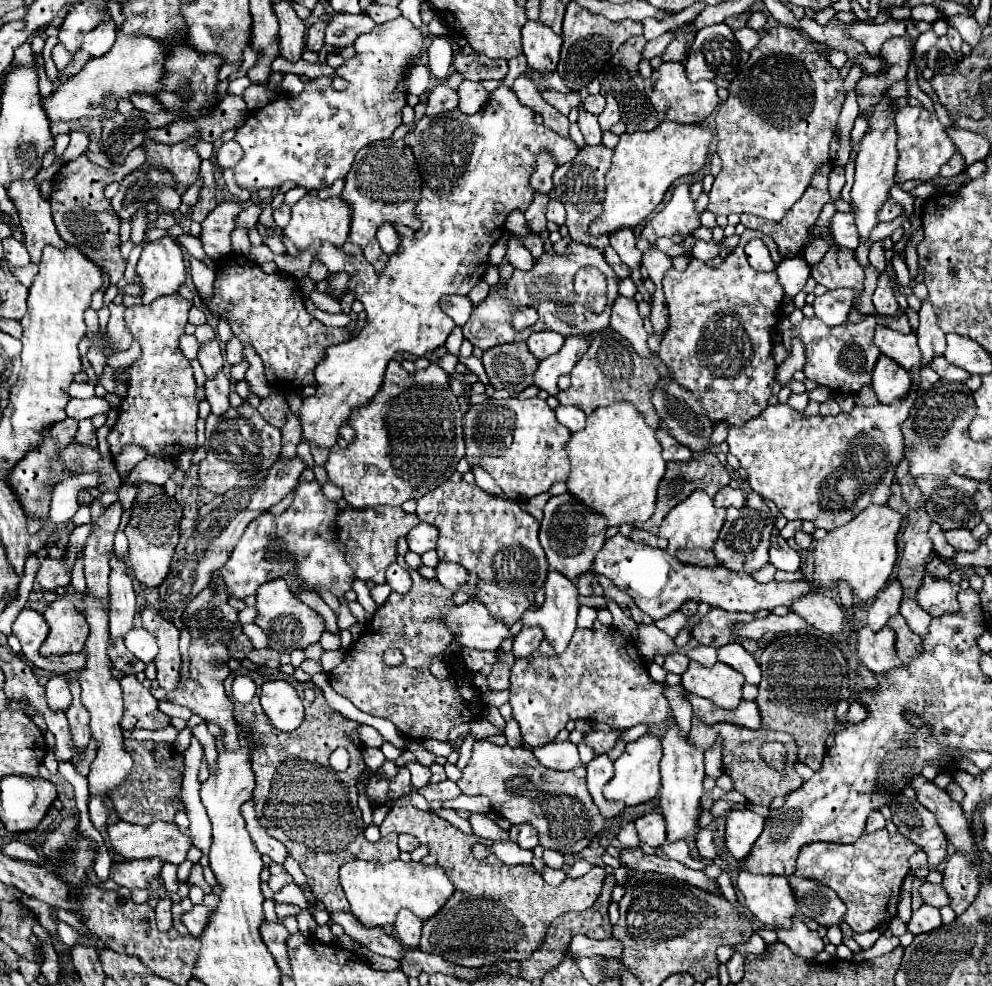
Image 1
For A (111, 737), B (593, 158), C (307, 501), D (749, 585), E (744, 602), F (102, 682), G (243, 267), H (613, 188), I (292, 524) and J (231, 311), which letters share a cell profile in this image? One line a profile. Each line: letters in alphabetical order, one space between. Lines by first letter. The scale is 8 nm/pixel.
A F
B
C I
D E
G J
H

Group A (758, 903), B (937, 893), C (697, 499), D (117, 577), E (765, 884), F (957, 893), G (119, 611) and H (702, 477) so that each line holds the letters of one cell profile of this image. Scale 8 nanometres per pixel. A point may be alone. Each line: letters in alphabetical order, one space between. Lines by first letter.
A E
B
C
D G
F
H

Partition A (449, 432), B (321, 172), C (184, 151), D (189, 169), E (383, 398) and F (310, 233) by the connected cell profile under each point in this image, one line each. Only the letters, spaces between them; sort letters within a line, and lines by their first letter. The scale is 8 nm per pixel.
A E
B
C D
F

